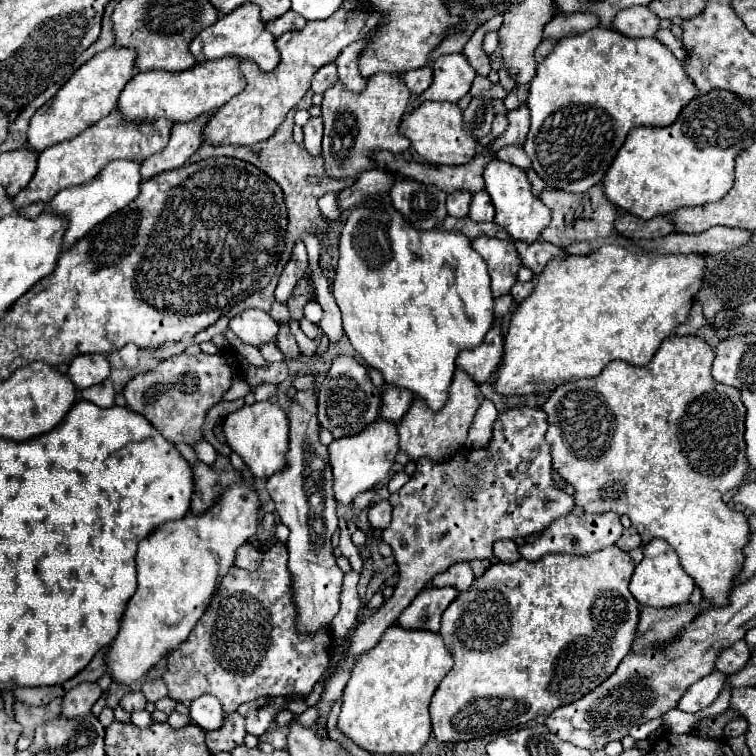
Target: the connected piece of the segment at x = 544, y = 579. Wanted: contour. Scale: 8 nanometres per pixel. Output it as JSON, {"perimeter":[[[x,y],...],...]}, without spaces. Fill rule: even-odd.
{"perimeter":[[[617,546],[585,556],[547,554],[535,562],[497,562],[467,592],[461,592],[445,610],[439,634],[453,654],[453,668],[431,700],[433,736],[437,742],[467,742],[487,734],[549,716],[555,708],[583,698],[607,680],[629,654],[637,634],[639,604],[629,592],[633,574],[629,552]]]}

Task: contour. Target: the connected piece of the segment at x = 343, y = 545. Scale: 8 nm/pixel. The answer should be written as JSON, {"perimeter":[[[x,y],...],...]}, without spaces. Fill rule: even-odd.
{"perimeter":[[[343,517],[338,518],[338,527],[340,532],[339,549],[342,555],[346,556],[350,562],[351,567],[357,573],[361,574],[363,561],[359,555],[358,548],[352,543],[351,535],[347,528],[347,522]]]}

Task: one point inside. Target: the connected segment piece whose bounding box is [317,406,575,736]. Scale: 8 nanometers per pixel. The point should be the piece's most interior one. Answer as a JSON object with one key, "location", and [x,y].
{"location":[450,512]}

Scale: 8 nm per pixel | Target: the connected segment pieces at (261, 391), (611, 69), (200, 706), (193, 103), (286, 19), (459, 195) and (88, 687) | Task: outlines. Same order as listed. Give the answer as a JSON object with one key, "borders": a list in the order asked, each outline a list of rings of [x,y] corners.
{"borders":[[[[261,384],[261,386],[253,388],[255,400],[269,400],[271,396],[275,396],[275,392],[277,392],[277,386],[273,386],[273,384]]],[[[595,28],[579,36],[563,38],[537,66],[537,76],[529,84],[527,108],[531,112],[531,130],[523,150],[531,158],[533,170],[549,188],[587,192],[603,180],[631,128],[671,126],[687,100],[695,96],[699,96],[699,90],[685,74],[681,60],[657,38],[627,38],[619,32],[611,32],[611,28]]],[[[211,694],[193,700],[189,708],[189,716],[203,730],[219,730],[223,724],[223,708],[219,700],[215,700],[215,696]]],[[[223,56],[223,60],[209,60],[207,64],[195,64],[187,72],[175,72],[175,76],[171,76],[169,72],[137,72],[129,80],[125,90],[121,92],[117,108],[123,112],[125,120],[153,122],[153,120],[163,116],[163,118],[171,118],[173,122],[187,122],[187,120],[193,120],[195,116],[219,110],[233,96],[243,92],[245,86],[247,86],[247,82],[243,80],[243,76],[239,72],[239,58],[237,56]]],[[[289,10],[289,12],[283,14],[281,18],[277,18],[277,20],[273,20],[273,22],[267,22],[267,30],[269,30],[275,38],[279,38],[279,36],[285,34],[285,32],[303,28],[303,24],[305,24],[303,16],[299,16],[299,14],[295,14],[295,12]]],[[[451,192],[447,194],[447,212],[455,218],[465,218],[469,214],[473,194],[471,192]]],[[[97,682],[79,684],[77,688],[73,688],[65,694],[61,716],[67,718],[67,720],[73,720],[73,718],[79,718],[79,716],[87,714],[101,694],[103,694],[103,690]]]]}

